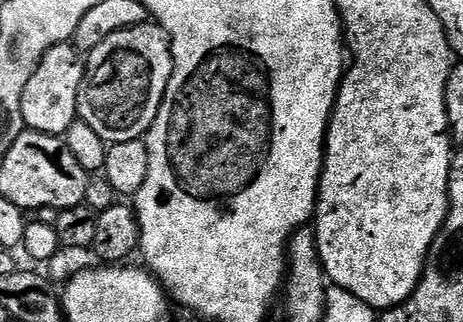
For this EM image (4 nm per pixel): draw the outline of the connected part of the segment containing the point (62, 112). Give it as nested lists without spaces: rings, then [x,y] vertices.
[[[71,42],[54,45],[42,57],[38,69],[34,71],[34,77],[30,77],[30,82],[26,85],[26,93],[22,93],[22,117],[27,130],[41,131],[47,135],[64,136],[70,129],[70,125],[77,122],[78,116],[78,93],[84,83],[85,60],[81,52],[77,51]]]

